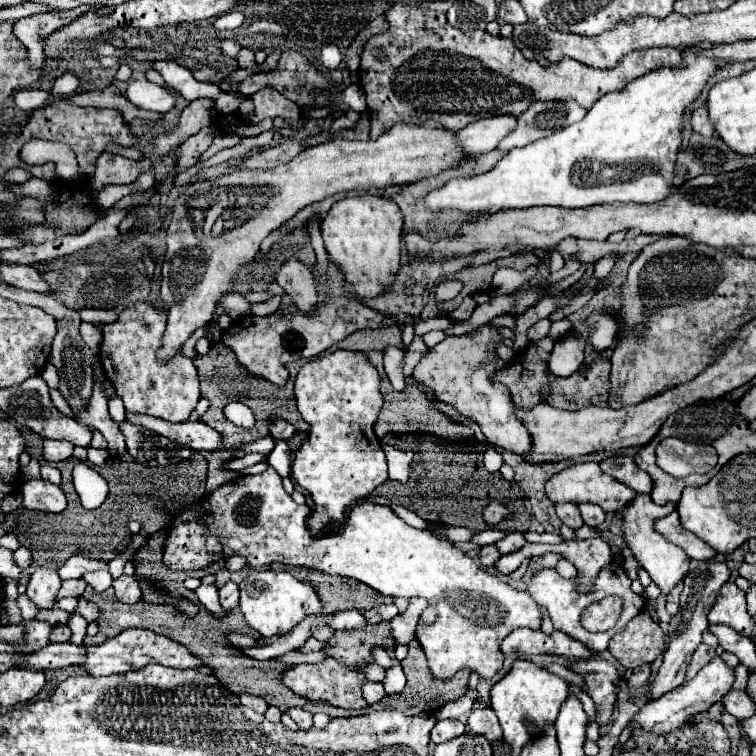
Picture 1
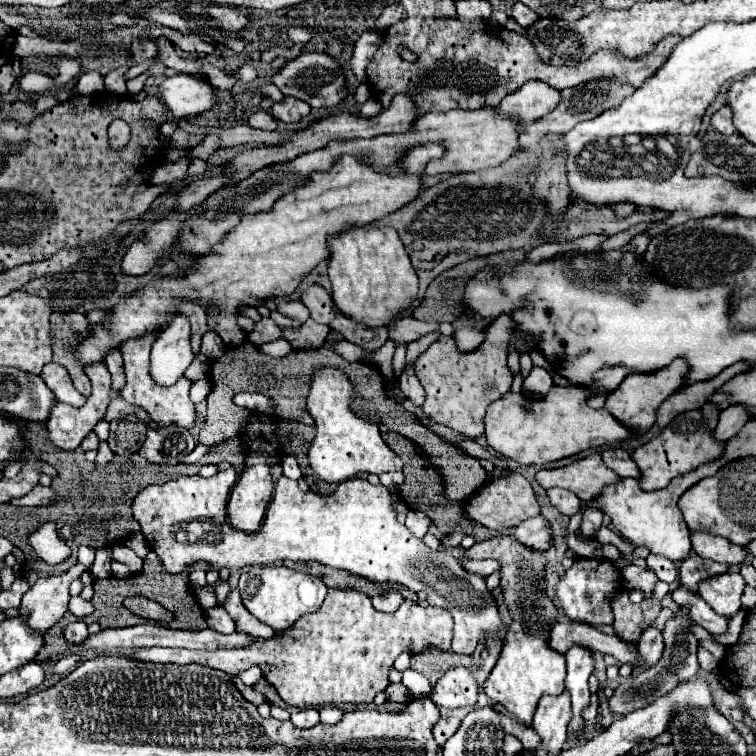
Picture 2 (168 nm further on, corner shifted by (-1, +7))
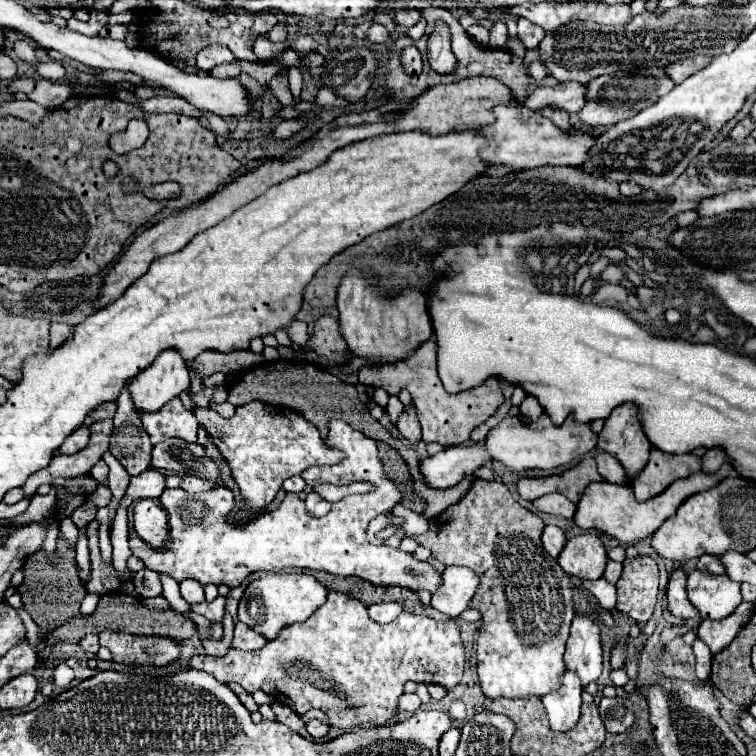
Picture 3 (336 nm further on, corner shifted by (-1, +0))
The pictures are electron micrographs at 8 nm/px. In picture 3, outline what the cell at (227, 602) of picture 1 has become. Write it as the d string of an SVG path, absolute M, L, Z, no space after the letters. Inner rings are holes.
M236 622L234 638L232 638L232 646L234 648L240 648L240 650L258 650L266 642L268 640L262 638L262 634L258 634L256 630L250 630L250 626L246 626L244 622Z

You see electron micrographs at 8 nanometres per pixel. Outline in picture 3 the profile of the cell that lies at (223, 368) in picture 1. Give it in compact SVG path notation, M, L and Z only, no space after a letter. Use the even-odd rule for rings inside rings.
M282 362L280 366L276 364L266 364L266 366L258 366L252 370L246 370L240 378L240 382L236 382L234 386L230 386L228 390L228 402L232 404L248 404L252 400L260 400L272 406L286 406L298 414L302 414L308 422L312 422L322 438L326 438L328 434L328 420L330 418L340 418L346 424L350 424L352 428L364 432L366 436L374 438L374 440L382 440L386 444L390 444L392 448L396 448L402 458L406 460L412 480L414 480L414 490L428 502L428 510L424 512L426 518L434 518L438 514L442 514L446 508L450 508L452 504L456 504L472 486L472 482L476 480L472 478L464 478L457 485L446 490L434 490L432 486L426 486L426 482L422 482L422 472L420 472L420 456L414 448L408 448L400 442L400 438L392 436L392 432L388 428L384 428L376 418L372 418L372 414L368 412L368 406L364 402L360 402L358 398L358 390L356 384L348 384L342 382L338 376L330 374L328 370L314 366L314 364L290 364L290 362Z

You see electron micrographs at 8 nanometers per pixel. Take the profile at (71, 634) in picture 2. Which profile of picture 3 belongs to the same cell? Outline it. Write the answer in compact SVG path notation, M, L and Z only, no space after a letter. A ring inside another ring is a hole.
M86 634L78 644L80 644L80 648L82 648L84 652L92 652L92 654L96 654L98 648L100 648L96 634Z

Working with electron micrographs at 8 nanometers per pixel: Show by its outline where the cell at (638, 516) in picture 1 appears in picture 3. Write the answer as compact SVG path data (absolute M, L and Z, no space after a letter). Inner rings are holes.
M724 462L718 472L714 474L706 474L706 472L696 472L690 474L688 478L676 480L668 486L668 490L664 490L660 496L654 496L646 502L638 502L634 500L634 492L628 484L610 484L610 482L594 482L590 484L584 494L582 500L578 502L578 510L574 514L574 522L582 528L582 530L602 530L610 536L614 536L616 540L620 540L622 544L634 544L638 540L644 540L646 536L654 534L668 518L672 518L676 514L676 510L680 508L680 504L690 498L696 492L702 490L710 490L714 488L722 478L736 474L734 466L730 462Z

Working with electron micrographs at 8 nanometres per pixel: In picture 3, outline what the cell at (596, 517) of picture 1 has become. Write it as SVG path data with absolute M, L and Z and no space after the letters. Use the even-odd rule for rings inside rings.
M580 534L566 542L562 554L558 556L558 564L570 576L578 576L580 580L598 580L602 578L606 566L606 550L598 536Z

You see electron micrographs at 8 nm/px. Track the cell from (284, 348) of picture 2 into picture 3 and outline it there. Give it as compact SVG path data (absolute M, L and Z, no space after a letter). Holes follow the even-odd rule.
M204 350L196 360L194 368L202 378L212 376L214 372L222 374L234 374L242 370L250 370L256 364L262 364L262 354L256 354L252 350L234 350L234 352L218 352L218 350Z

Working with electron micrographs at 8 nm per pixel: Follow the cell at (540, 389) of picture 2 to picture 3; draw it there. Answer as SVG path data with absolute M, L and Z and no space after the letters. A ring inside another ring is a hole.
M526 396L524 402L520 404L520 412L522 412L524 420L536 420L544 410L542 410L540 402L536 402L534 396Z

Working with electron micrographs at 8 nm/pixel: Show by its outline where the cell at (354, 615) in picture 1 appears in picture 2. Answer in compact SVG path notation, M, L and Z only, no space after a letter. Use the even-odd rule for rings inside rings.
M254 565L254 567L248 567L248 571L240 575L238 591L240 591L244 607L254 617L258 617L262 623L268 623L274 631L284 631L302 615L316 611L322 605L328 593L328 587L318 577L292 571L282 565L274 565L274 567Z

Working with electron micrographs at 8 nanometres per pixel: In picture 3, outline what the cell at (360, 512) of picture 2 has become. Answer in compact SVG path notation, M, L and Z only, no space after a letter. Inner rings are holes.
M226 486L198 494L190 494L182 488L166 488L160 496L160 504L168 514L166 548L150 548L142 538L130 538L130 550L146 568L166 572L178 582L192 578L200 584L226 584L234 588L252 572L310 568L338 576L356 576L378 586L402 586L414 592L428 590L430 594L436 594L442 584L442 572L432 564L400 548L368 542L366 528L370 520L386 512L386 492L378 492L378 488L370 494L342 498L320 518L306 510L298 494L286 494L276 510L252 517L244 524L230 522L234 496Z

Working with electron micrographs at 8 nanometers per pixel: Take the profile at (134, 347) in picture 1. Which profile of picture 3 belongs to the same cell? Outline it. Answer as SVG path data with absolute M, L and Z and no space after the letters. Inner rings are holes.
M172 398L156 412L140 412L140 418L150 434L152 444L158 444L162 438L182 438L186 442L196 442L198 420L180 398Z

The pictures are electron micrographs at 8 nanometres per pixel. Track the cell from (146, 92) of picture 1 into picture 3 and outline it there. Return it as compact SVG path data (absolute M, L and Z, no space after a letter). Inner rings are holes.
M170 64L170 90L174 94L178 94L180 98L188 100L200 112L210 112L210 114L216 114L216 116L222 116L222 118L224 116L242 116L242 114L250 112L248 94L242 88L242 84L236 82L234 78L218 80L208 72L200 72L200 76L188 74L188 72L182 72L182 70L178 70Z

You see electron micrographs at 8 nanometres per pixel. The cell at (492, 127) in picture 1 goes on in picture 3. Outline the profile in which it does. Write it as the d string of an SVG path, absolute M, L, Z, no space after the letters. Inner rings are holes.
M562 82L556 86L540 86L536 88L522 106L530 110L544 110L544 108L560 108L568 114L576 114L586 104L584 100L584 86L578 82Z

